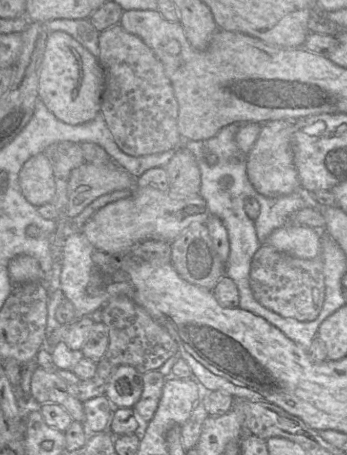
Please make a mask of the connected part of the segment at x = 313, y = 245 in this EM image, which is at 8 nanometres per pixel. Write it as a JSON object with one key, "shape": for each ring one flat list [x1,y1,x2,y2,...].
{"shape":[[290,223,274,230,266,244,293,257,316,259,321,254,322,231]]}

